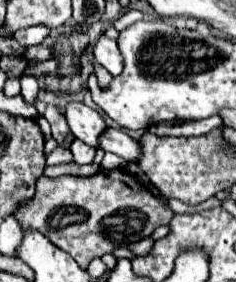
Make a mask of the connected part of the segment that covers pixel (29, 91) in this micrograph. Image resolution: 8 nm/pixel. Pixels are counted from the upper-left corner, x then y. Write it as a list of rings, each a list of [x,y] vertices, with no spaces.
[[[21,75],[21,95],[25,97],[27,103],[35,103],[35,97],[37,97],[37,91],[39,91],[39,85],[37,85],[37,79],[33,75]]]

